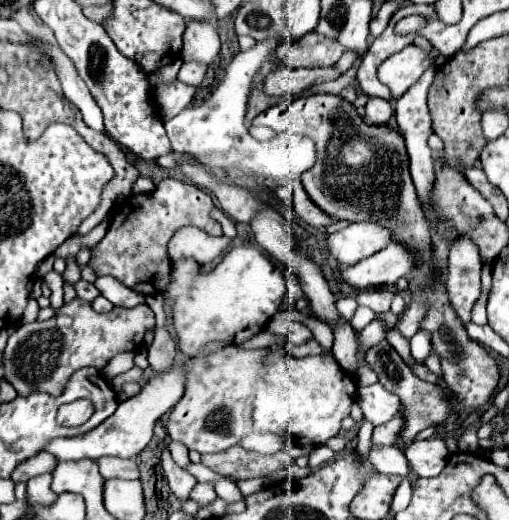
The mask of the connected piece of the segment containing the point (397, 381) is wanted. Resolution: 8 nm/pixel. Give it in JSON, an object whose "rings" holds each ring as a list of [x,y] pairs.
{"rings":[[[381,342],[373,348],[367,350],[367,362],[369,366],[377,372],[379,376],[379,382],[385,386],[385,390],[397,394],[401,398],[401,404],[403,404],[403,414],[405,414],[405,428],[401,432],[401,438],[411,444],[415,434],[425,430],[425,428],[433,428],[433,426],[439,426],[441,422],[447,420],[447,416],[453,412],[453,406],[451,402],[447,400],[447,394],[443,388],[439,388],[437,384],[429,384],[421,378],[417,378],[411,368],[401,360],[401,356],[393,350],[393,346],[389,342]]]}

